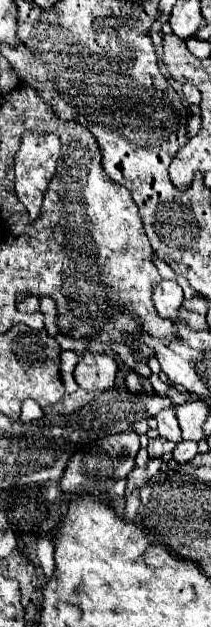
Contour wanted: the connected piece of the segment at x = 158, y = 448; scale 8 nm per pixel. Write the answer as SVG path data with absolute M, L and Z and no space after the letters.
M160 437L149 440L147 451L150 458L158 458L161 454L172 452L175 446L175 443Z

